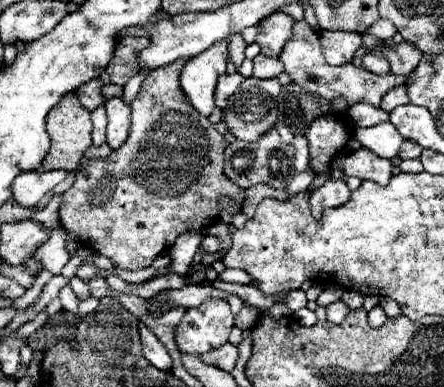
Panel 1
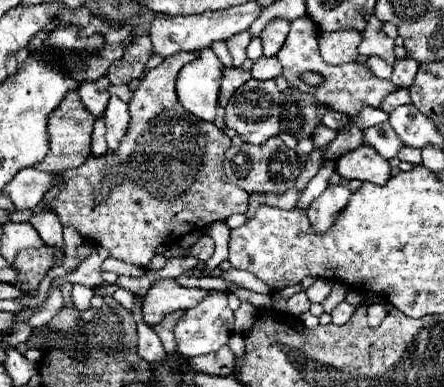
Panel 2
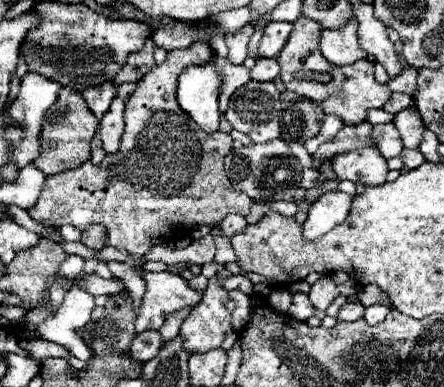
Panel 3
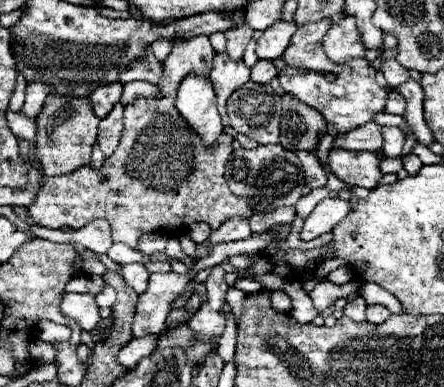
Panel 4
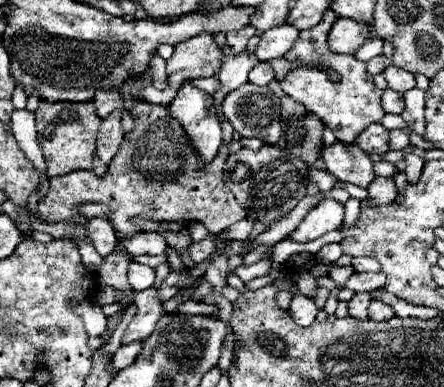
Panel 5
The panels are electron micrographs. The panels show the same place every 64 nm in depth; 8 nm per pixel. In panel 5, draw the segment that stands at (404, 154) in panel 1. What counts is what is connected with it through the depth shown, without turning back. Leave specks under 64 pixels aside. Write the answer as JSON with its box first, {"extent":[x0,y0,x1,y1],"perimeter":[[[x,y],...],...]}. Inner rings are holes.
{"extent":[404,154,424,182],"perimeter":[[[408,154],[406,156],[406,170],[404,172],[408,176],[408,182],[416,182],[420,178],[422,166],[424,166],[424,162],[416,154]]]}

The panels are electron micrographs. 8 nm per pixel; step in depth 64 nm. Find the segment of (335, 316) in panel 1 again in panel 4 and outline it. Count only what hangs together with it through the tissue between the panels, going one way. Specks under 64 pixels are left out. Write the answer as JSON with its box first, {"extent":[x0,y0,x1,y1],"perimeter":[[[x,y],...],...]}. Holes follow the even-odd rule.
{"extent":[344,296,366,322],"perimeter":[[[360,296],[354,298],[354,300],[350,300],[350,302],[346,304],[346,308],[344,308],[344,316],[350,318],[350,320],[356,320],[356,322],[366,320],[366,318],[364,318],[364,312],[366,312],[366,302],[364,302]]]}

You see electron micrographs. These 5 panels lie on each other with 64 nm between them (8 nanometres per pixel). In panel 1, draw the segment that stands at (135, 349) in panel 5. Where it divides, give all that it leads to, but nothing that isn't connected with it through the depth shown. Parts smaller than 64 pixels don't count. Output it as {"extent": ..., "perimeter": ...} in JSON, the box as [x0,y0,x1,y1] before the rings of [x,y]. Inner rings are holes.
{"extent":[140,324,172,370],"perimeter":[[[140,324],[140,338],[144,344],[144,356],[160,370],[172,370],[172,356],[168,354],[166,346],[144,326]]]}

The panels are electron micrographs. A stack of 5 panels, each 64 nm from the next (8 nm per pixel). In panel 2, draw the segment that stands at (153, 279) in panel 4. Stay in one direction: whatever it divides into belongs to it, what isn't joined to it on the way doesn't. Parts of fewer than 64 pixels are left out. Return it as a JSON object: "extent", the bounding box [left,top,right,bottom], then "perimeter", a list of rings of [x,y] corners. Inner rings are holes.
{"extent":[102,257,210,326],"perimeter":[[[109,257],[102,263],[102,270],[106,272],[114,272],[118,276],[132,276],[132,277],[142,277],[146,275],[147,270],[134,266],[132,264],[127,264],[121,260]],[[174,278],[158,280],[144,296],[144,306],[142,306],[144,322],[152,326],[178,308],[188,310],[198,302],[202,302],[202,298],[208,296],[208,292],[210,290],[204,288],[184,288]]]}

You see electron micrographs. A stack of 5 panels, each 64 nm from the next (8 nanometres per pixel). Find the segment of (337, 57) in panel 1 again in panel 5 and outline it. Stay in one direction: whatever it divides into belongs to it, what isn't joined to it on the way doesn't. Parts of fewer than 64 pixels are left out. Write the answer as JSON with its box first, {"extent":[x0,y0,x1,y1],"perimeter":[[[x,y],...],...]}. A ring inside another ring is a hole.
{"extent":[328,18,368,54],"perimeter":[[[338,18],[328,34],[328,48],[336,54],[356,54],[356,50],[366,42],[368,30],[364,24],[352,18]]]}

